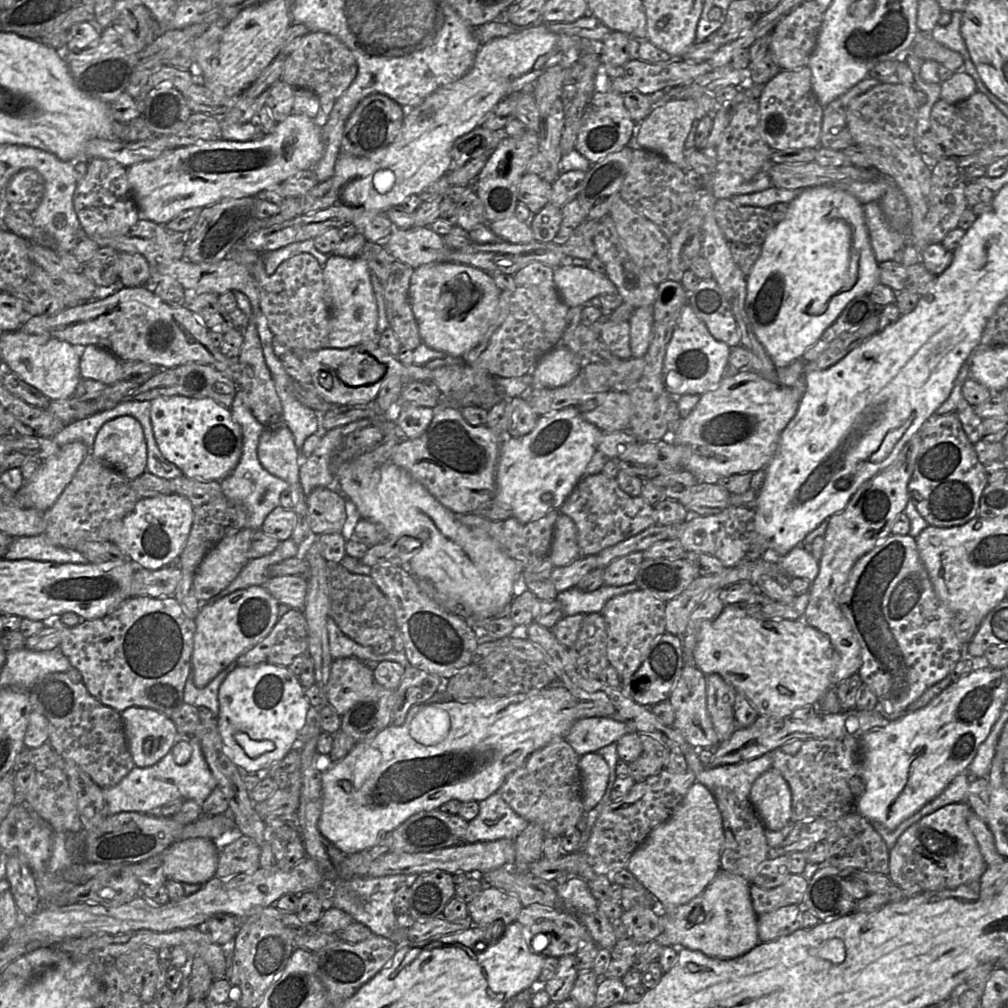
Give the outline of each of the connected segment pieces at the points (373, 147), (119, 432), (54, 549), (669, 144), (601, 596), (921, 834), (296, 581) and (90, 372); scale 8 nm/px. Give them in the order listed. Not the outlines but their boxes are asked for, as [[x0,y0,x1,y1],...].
[[339,93,405,157],[92,416,147,479],[3,535,88,564],[637,99,699,170],[555,583,639,616],[888,801,988,897],[263,575,307,610],[76,345,125,386]]

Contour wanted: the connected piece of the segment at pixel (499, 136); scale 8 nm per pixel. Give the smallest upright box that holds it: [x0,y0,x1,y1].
[451,125,508,169]

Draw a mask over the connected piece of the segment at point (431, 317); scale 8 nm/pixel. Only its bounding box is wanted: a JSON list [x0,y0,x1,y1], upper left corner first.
[409,262,500,356]

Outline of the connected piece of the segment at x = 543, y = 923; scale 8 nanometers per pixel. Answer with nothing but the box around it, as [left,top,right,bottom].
[516,906,592,958]

